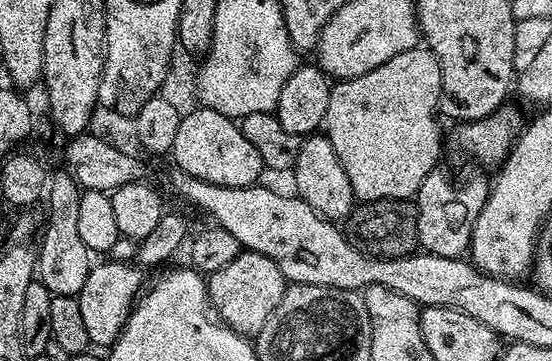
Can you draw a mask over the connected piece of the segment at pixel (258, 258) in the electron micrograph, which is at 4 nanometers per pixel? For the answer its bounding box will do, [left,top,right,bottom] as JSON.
[209,251,288,335]

